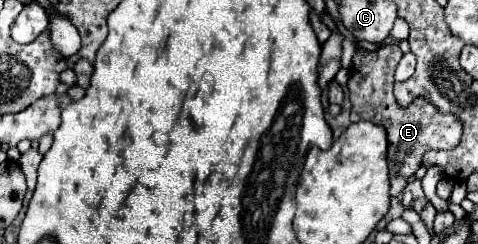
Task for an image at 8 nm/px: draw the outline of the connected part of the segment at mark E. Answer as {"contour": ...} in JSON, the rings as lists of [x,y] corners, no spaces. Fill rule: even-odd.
{"contour":[[[380,46],[376,52],[368,52],[358,48],[352,60],[350,68],[350,80],[348,80],[348,98],[352,102],[350,120],[368,120],[372,124],[378,124],[388,134],[388,170],[390,170],[390,196],[398,196],[406,184],[408,178],[420,168],[422,156],[428,150],[450,150],[460,142],[462,136],[462,122],[454,114],[440,112],[430,100],[426,98],[414,98],[408,108],[400,108],[396,104],[396,98],[392,94],[394,86],[394,70],[400,62],[402,52],[394,46]]]}

